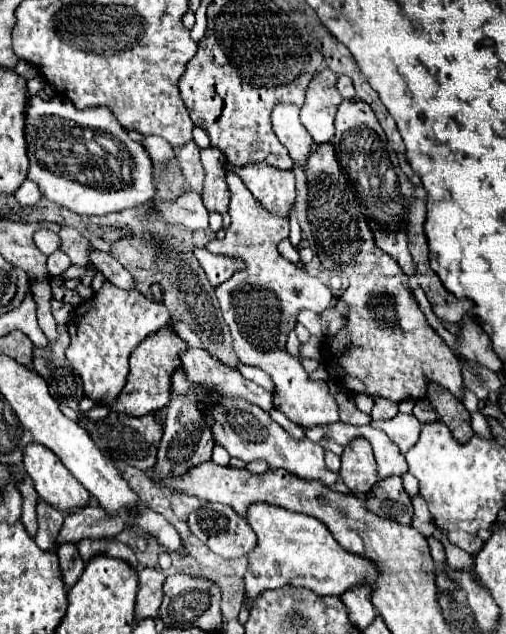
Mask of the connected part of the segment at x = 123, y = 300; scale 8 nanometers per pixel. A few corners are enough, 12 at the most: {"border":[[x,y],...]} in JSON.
{"border":[[110,281],[68,321],[84,395],[110,407],[170,313]]}

